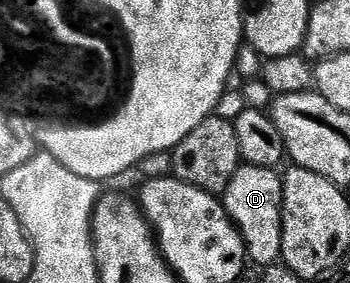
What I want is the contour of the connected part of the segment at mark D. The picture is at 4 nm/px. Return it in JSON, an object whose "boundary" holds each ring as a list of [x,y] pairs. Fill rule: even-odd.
{"boundary":[[[243,164],[228,183],[224,204],[246,244],[247,258],[258,265],[277,262],[282,255],[282,177],[273,168]]]}

